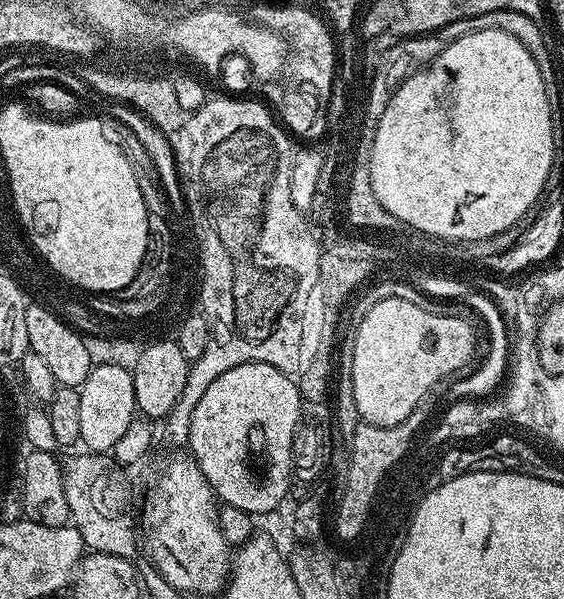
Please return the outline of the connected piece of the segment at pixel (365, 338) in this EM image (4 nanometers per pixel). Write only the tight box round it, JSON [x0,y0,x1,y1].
[352,298,470,426]

